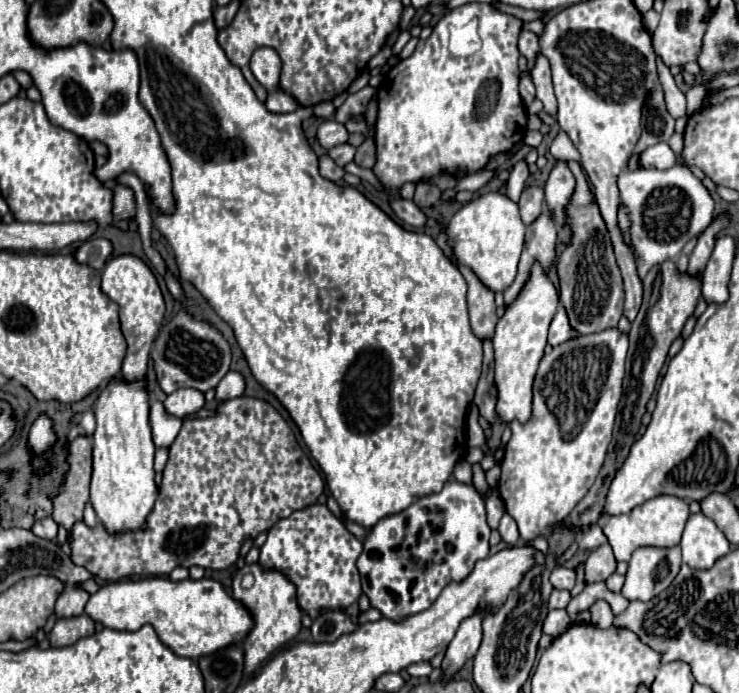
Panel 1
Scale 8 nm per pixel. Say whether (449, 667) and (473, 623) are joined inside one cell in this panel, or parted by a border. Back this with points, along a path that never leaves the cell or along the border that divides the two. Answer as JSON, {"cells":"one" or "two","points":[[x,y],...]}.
{"cells":"one","points":[[458,643]]}

